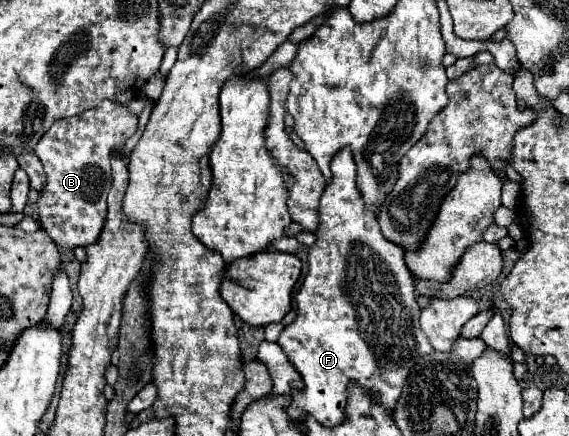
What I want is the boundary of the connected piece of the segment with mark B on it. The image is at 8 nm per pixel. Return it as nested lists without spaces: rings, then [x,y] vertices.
[[[106,101],[96,109],[56,121],[34,147],[48,183],[38,199],[42,229],[62,249],[88,247],[98,241],[106,219],[106,195],[110,191],[110,153],[136,133],[138,117],[126,105]]]

